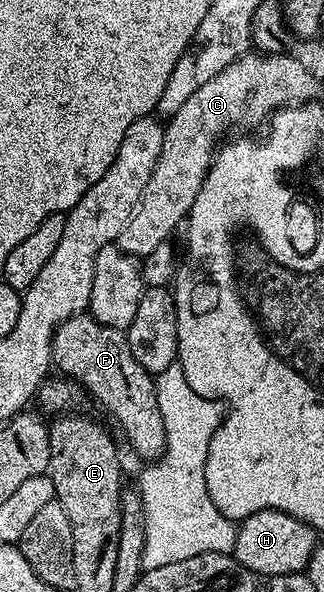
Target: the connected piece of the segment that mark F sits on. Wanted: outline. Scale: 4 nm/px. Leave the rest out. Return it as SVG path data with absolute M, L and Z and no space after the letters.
M89 313L73 315L54 330L52 363L63 376L69 377L98 398L107 413L118 422L124 438L142 461L157 461L166 450L164 417L160 417L160 401L154 384L155 376L149 375L132 357L126 333L120 327L105 327Z

